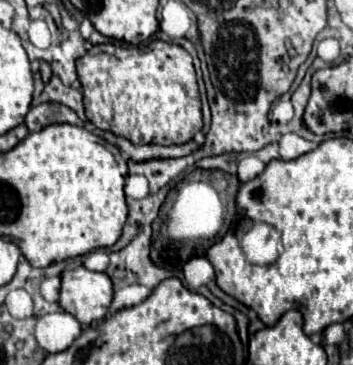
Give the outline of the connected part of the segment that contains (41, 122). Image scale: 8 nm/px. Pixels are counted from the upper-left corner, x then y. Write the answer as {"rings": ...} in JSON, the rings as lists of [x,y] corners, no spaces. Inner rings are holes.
{"rings":[[[44,102],[44,104],[32,106],[30,112],[26,114],[28,130],[42,130],[42,128],[46,128],[50,124],[58,124],[58,122],[84,126],[84,122],[72,110],[68,110],[68,106],[58,104],[58,102]]]}

